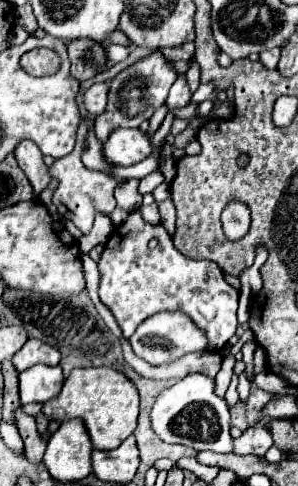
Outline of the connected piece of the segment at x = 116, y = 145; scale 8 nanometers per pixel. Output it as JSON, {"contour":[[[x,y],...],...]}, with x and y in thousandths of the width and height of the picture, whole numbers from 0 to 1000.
{"contour":[[[393,265],[366,278],[359,294],[346,298],[346,315],[379,340],[426,344],[493,327],[513,315],[513,290],[493,270]]]}

